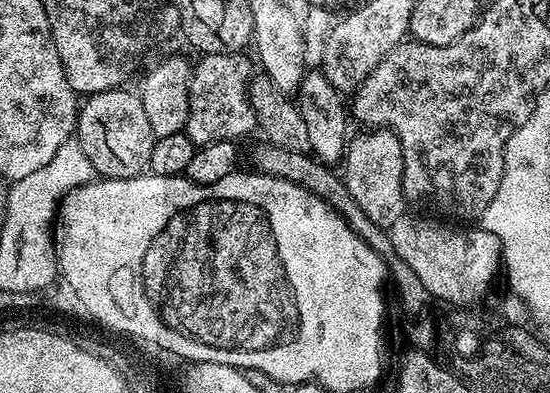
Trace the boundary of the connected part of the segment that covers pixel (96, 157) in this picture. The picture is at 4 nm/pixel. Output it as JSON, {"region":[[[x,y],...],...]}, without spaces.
{"region":[[[117,89],[103,91],[97,95],[87,96],[79,104],[76,116],[75,139],[82,145],[82,153],[90,161],[93,172],[106,179],[133,179],[135,175],[143,175],[148,171],[150,149],[154,149],[157,137],[150,129],[150,121],[146,118],[146,109],[142,109],[142,101],[135,90]]]}

